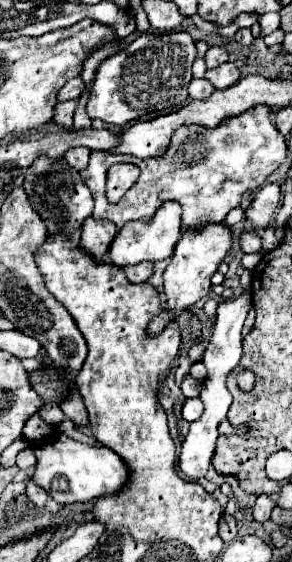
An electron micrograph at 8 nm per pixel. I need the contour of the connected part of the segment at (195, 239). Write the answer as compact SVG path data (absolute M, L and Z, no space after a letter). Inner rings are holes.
M209 223L201 229L187 229L183 231L181 239L175 245L175 251L171 255L171 261L163 273L163 287L167 295L167 309L161 313L161 317L155 317L149 325L149 333L159 333L169 321L175 319L177 313L183 309L189 309L199 299L203 299L211 289L211 277L217 271L219 263L227 257L229 249L233 247L233 233L227 225L221 223Z

